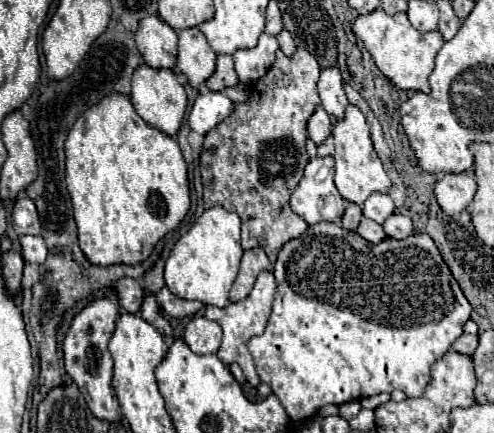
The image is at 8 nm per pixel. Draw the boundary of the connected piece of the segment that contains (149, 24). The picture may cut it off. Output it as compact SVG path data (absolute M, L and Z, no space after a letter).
M146 16L136 32L136 46L150 68L176 68L178 34L158 16Z

